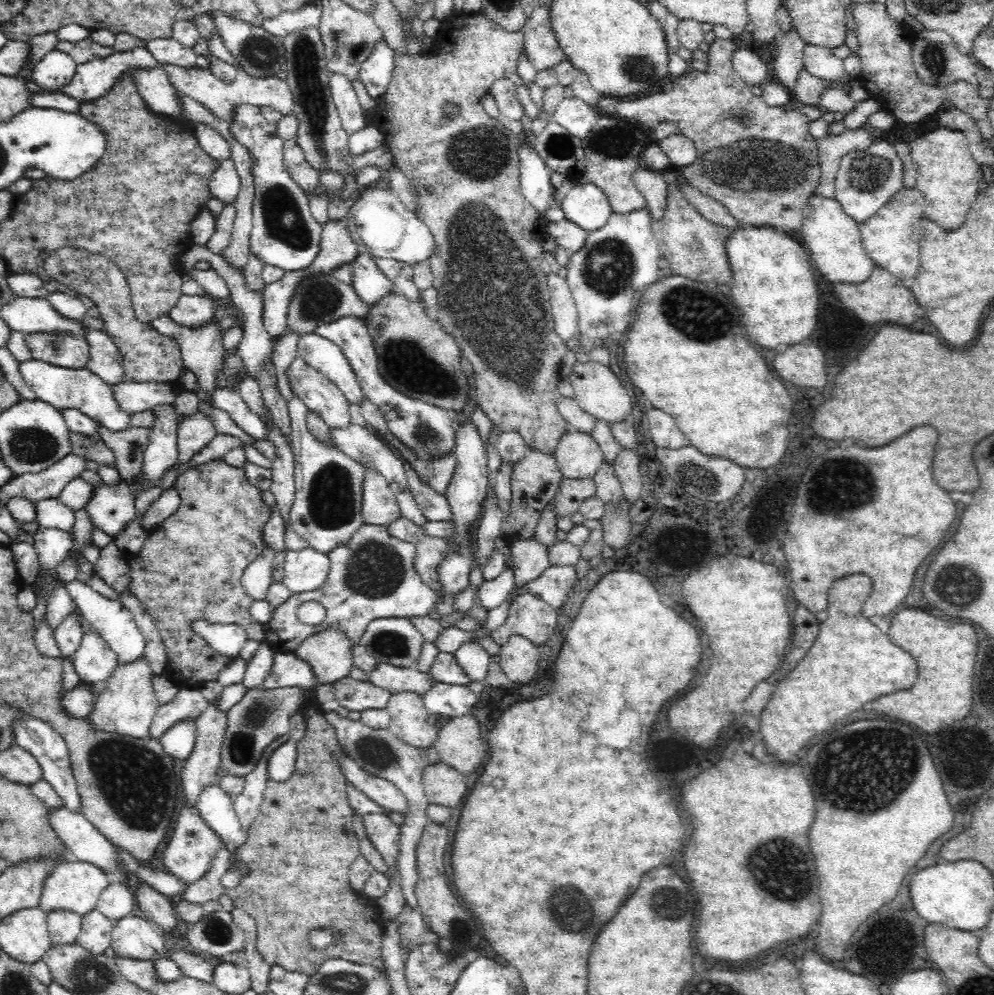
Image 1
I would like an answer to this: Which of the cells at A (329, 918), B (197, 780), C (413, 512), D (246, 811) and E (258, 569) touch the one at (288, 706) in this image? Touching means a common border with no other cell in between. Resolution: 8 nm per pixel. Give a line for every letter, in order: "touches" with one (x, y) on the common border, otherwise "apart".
A: touches (307, 703)
B: touches (220, 747)
C: apart
D: touches (263, 751)
E: apart

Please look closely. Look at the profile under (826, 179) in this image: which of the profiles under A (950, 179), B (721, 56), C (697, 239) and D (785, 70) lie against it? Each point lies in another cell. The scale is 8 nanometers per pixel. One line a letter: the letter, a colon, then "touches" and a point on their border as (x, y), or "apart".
A: apart
B: touches (818, 165)
C: apart
D: apart

